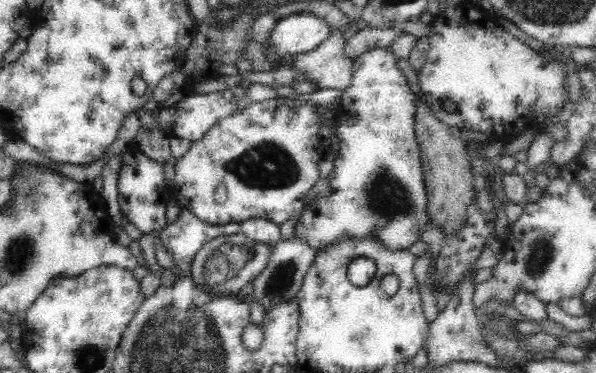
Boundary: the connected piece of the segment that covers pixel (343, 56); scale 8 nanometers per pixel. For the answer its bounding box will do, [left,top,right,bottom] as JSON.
[287,29,354,92]

